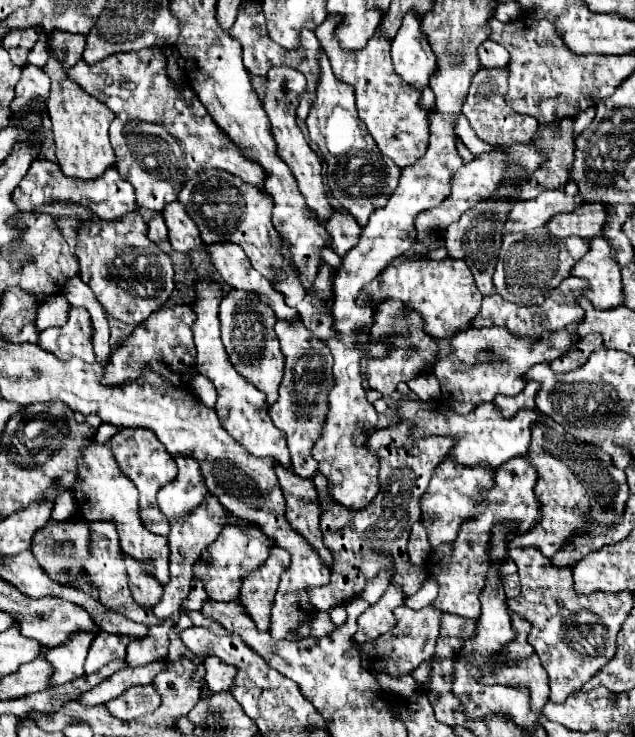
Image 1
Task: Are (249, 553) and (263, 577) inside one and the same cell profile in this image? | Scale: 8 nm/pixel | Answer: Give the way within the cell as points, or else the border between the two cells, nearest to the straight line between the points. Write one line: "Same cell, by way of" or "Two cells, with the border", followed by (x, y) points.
Two cells, with the border (237, 601), (240, 595), (240, 590), (243, 581), (255, 569), (260, 568), (262, 564), (266, 563), (266, 560), (270, 557), (273, 547), (275, 547)

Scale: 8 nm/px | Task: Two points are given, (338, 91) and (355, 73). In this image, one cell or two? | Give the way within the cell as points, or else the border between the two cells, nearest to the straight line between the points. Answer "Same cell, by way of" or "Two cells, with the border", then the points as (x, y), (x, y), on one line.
Two cells, with the border (322, 50), (328, 55), (333, 73), (342, 82), (347, 82), (351, 87), (354, 87), (356, 108), (360, 120), (366, 124), (370, 136)

